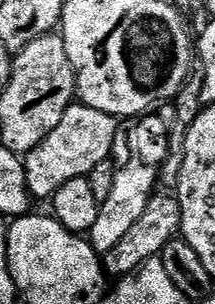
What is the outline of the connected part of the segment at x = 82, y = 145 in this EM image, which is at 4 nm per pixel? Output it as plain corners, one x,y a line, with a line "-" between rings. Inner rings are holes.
81,103
70,105
68,111
64,111
64,119
56,123
53,131
31,153
25,154
24,164
31,198
53,198
54,193
64,187
64,183
89,177
97,164
111,159
114,140
120,132
118,125
119,122
104,111
96,111

